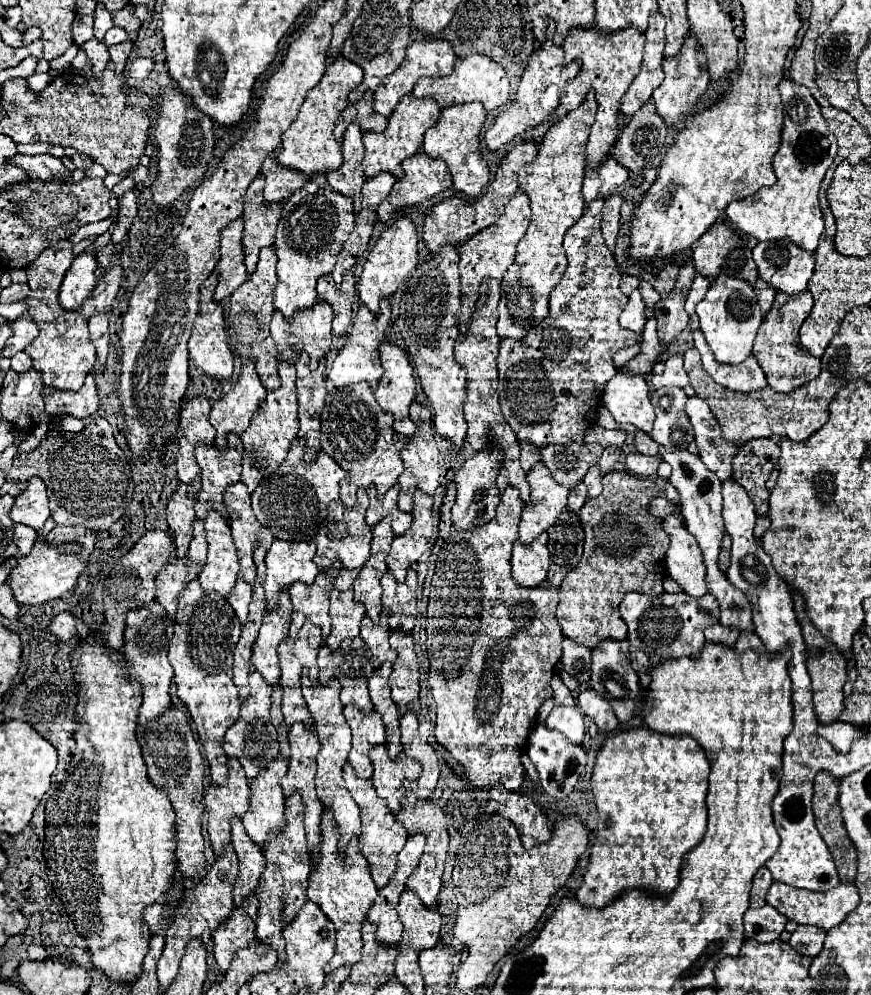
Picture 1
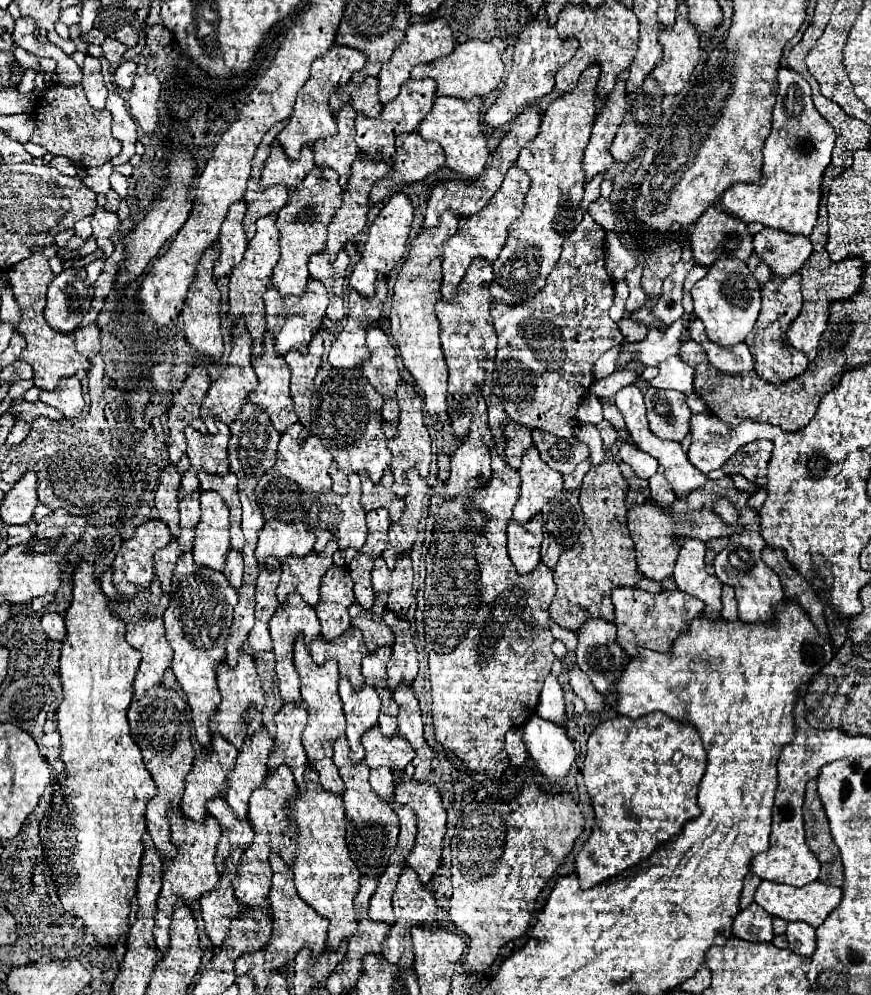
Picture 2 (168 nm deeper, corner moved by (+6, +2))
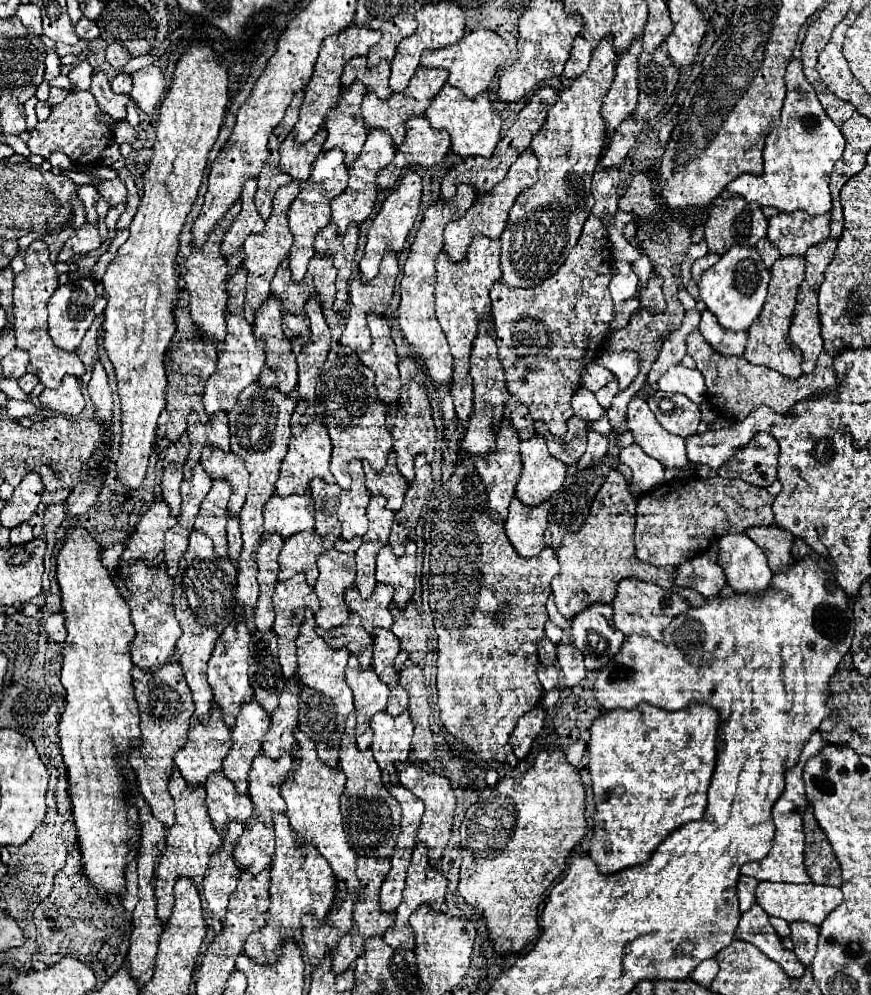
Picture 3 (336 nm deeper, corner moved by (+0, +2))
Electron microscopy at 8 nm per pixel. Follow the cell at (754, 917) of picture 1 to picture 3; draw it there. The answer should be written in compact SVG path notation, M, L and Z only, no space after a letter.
M754 905L750 911L742 913L740 925L738 925L736 933L734 933L734 939L740 939L740 941L756 945L764 955L768 955L770 959L780 963L782 969L790 977L800 979L804 975L804 969L798 963L796 955L792 951L786 951L780 945L780 937L776 935L772 925L768 923L768 915L766 915L766 911L760 905Z

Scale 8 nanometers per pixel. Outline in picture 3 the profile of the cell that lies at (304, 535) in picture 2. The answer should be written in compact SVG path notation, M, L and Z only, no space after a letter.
M272 495L264 503L264 537L278 531L284 539L294 533L314 529L314 499L304 495Z

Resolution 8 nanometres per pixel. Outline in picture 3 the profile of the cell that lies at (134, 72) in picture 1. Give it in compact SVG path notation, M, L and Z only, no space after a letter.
M126 73L116 75L110 85L112 85L114 93L130 93L130 75L126 75Z

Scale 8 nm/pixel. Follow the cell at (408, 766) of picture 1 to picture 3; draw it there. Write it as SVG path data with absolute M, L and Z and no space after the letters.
M380 711L370 719L370 727L374 731L374 741L370 745L376 763L382 771L390 775L390 781L398 783L394 763L406 761L410 753L410 739L412 739L412 721L408 711L402 711L398 717Z

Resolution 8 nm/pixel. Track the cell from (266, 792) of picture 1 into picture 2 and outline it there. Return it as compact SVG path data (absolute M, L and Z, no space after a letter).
M260 729L256 735L248 737L238 753L236 767L232 769L232 787L228 789L226 803L232 807L238 819L248 817L248 799L250 795L262 787L268 775L268 757L274 751L274 739L268 731Z

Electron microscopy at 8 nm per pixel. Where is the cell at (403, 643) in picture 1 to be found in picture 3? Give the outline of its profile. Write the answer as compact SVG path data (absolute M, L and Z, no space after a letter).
M410 601L406 607L396 607L390 603L390 613L394 617L392 633L400 639L400 653L396 657L396 669L400 671L404 663L410 659L412 663L420 663L426 655L426 635L422 631L422 619L420 613Z

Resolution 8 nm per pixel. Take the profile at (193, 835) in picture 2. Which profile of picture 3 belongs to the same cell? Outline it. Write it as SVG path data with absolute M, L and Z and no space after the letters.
M176 765L170 771L170 795L172 795L174 805L176 805L176 821L166 831L166 847L162 849L162 857L160 857L160 865L158 865L158 873L162 873L162 877L158 877L158 881L156 881L158 897L160 897L160 901L158 901L158 917L160 919L168 917L172 907L174 907L174 893L172 891L174 891L174 883L178 881L178 877L186 875L192 881L200 883L204 873L206 873L208 859L210 859L212 851L216 851L216 847L220 847L220 835L212 827L212 821L210 821L208 811L206 811L204 787L192 789L182 779Z

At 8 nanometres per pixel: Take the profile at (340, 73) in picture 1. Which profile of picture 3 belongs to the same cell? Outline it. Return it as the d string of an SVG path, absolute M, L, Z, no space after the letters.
M350 23L338 35L330 35L330 37L324 39L324 43L320 47L320 55L316 59L314 73L312 73L308 85L306 85L306 97L304 97L304 103L300 107L300 119L294 127L298 143L310 141L316 135L316 131L320 129L322 121L326 119L326 113L336 105L338 95L340 95L340 75L342 75L346 61L356 57L356 55L368 55L368 49L372 45L376 45L378 39L380 39L380 31L370 29L366 25L356 25L356 23Z

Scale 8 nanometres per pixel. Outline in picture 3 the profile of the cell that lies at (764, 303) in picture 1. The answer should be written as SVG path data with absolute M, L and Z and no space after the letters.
M766 237L756 243L756 249L758 249L758 253L762 255L762 261L766 263L766 267L772 267L772 263L780 257L780 251L778 251Z

